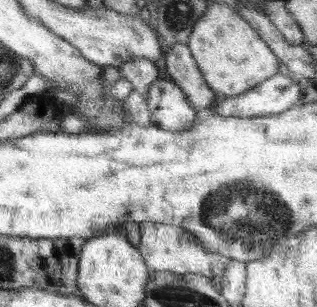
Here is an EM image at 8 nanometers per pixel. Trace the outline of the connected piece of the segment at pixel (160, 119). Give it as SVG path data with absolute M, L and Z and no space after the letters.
M162 77L150 86L146 103L154 124L169 132L191 128L198 116L184 89Z

